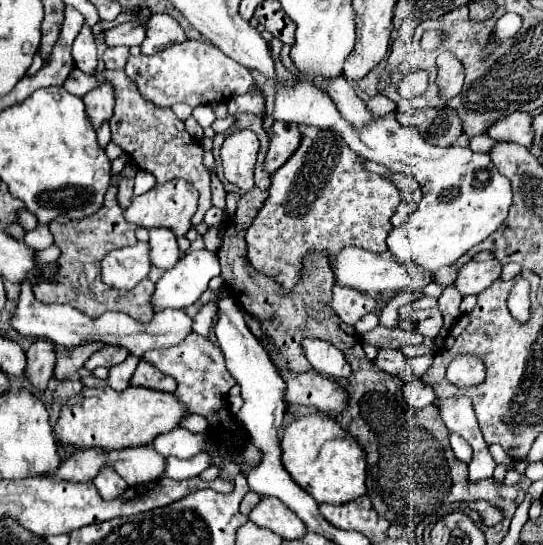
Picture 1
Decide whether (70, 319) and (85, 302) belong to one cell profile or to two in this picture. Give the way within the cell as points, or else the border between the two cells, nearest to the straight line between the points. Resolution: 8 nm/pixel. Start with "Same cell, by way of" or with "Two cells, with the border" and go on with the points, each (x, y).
Two cells, with the border (37, 298), (40, 302), (48, 304), (69, 304), (73, 309), (87, 314), (91, 319), (99, 318), (102, 314), (109, 311), (124, 313)

